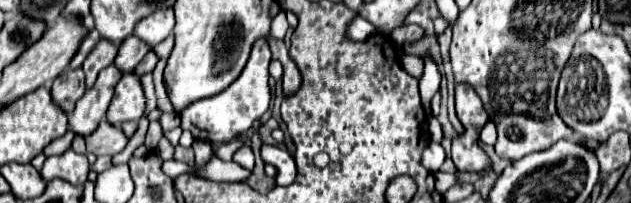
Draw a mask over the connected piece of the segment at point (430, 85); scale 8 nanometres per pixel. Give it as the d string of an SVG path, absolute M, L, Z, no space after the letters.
M429 54L424 57L424 71L419 81L419 91L422 105L427 114L431 114L431 100L439 90L441 74L438 66Z

